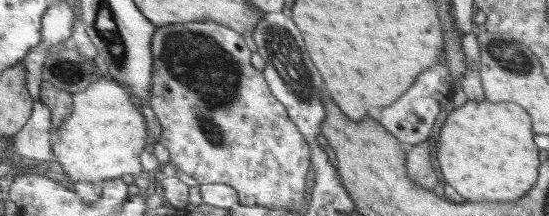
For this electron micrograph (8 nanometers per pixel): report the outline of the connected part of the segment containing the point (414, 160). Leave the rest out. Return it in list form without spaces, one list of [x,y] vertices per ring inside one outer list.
[[[432,141],[417,143],[407,152],[406,170],[412,182],[420,184],[424,188],[439,189],[440,174],[432,169],[433,151]]]

